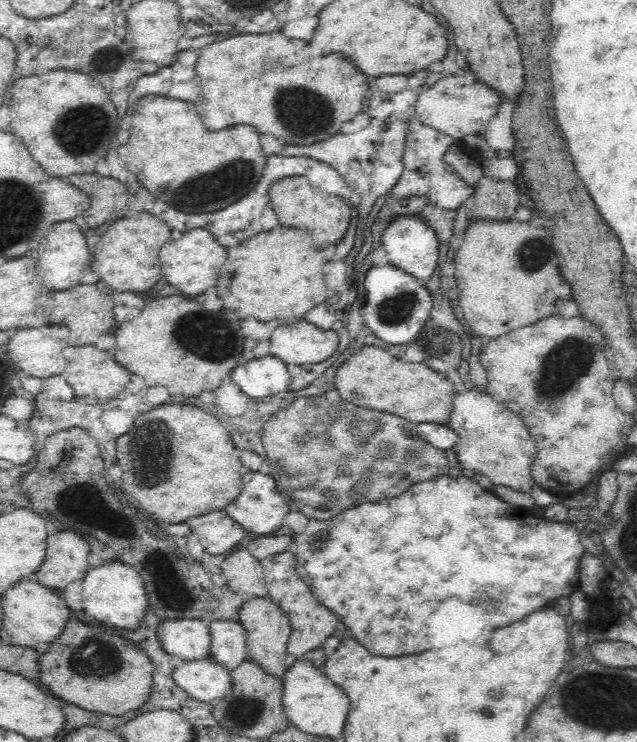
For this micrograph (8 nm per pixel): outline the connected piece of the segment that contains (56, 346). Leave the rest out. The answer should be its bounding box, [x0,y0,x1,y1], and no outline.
[8,326,68,378]

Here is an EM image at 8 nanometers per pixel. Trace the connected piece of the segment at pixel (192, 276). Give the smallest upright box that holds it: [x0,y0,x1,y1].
[160,228,226,296]

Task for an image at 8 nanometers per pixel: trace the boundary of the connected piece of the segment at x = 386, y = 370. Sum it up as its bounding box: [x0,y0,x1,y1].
[334,346,455,425]

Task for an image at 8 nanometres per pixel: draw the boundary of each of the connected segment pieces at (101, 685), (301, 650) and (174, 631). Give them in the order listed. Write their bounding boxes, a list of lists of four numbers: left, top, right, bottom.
[[39,617,154,718],[261,551,338,658],[158,620,209,661]]

